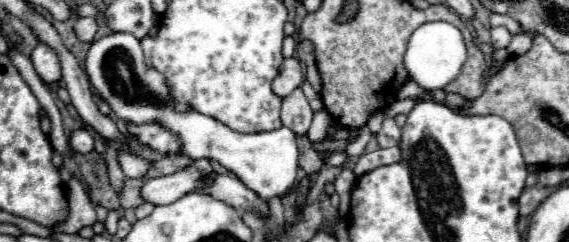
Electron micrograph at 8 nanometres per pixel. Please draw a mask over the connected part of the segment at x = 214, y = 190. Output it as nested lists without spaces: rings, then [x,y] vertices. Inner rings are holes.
[[[212,172],[208,176],[206,186],[202,188],[204,194],[214,196],[216,200],[222,200],[234,208],[242,208],[242,210],[260,210],[264,216],[268,212],[266,204],[258,198],[256,192],[248,190],[234,174],[220,174],[220,172]]]

